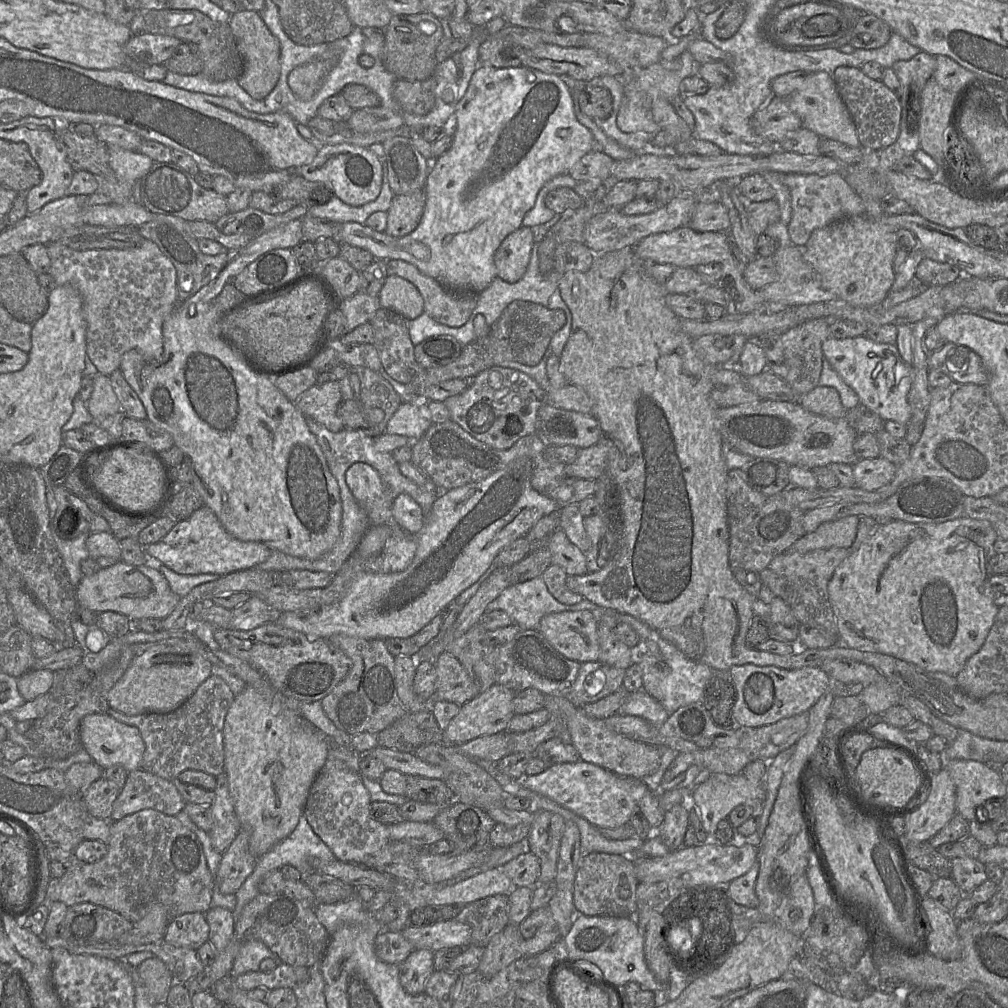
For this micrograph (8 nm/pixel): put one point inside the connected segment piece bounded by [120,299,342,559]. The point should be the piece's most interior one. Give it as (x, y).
(255, 463)

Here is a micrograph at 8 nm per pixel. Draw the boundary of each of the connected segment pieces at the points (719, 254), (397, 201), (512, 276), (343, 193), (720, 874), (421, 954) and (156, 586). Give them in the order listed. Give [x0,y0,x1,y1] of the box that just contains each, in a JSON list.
[[633,226,732,268],[385,189,425,237],[494,225,533,283],[300,143,382,207],[630,841,758,890],[399,949,434,994],[75,561,180,621]]

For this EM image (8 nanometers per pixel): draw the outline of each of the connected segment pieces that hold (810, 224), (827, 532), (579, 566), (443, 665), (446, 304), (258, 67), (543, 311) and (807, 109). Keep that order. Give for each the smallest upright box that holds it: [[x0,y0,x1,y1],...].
[[779,173,866,248],[786,515,859,553],[547,527,589,575],[434,652,479,706],[387,260,478,326],[228,10,280,100],[408,300,565,400],[790,71,861,147]]

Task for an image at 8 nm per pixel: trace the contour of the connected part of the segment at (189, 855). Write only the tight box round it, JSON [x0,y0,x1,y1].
[47,809,213,923]

